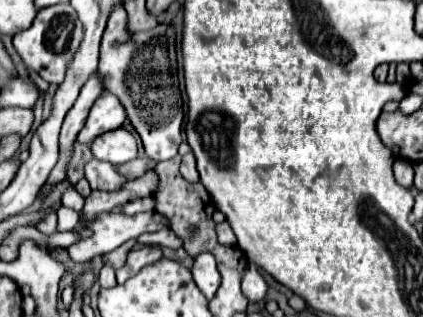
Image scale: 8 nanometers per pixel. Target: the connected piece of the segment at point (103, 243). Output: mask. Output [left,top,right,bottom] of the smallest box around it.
[69,211,171,263]

